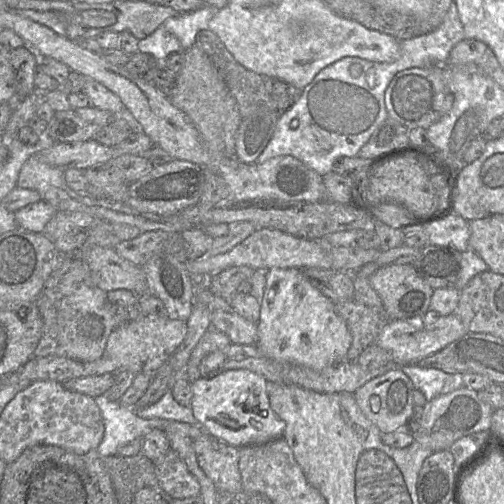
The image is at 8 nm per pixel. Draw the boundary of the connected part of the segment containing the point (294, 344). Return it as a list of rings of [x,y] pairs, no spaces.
[[[271,268],[265,271],[266,274],[266,285],[264,288],[264,294],[262,298],[262,302],[260,304],[260,317],[258,321],[257,334],[258,339],[256,343],[256,347],[260,350],[260,352],[266,357],[285,364],[297,364],[300,366],[304,366],[306,368],[310,368],[316,371],[323,371],[328,368],[333,368],[337,364],[345,361],[347,359],[348,350],[352,343],[352,336],[348,329],[348,326],[345,320],[337,311],[337,305],[324,294],[322,294],[316,287],[312,285],[309,279],[305,276],[302,269],[299,268]]]

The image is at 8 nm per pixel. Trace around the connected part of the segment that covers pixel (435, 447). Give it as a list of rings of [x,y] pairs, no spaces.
[[[461,387],[447,394],[441,394],[424,406],[419,429],[414,440],[428,446],[433,452],[448,450],[458,439],[478,432],[484,432],[491,427],[494,410],[479,399],[477,391]]]

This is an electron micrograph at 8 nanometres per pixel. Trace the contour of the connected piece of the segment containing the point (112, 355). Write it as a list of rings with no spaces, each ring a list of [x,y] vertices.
[[[142,314],[115,329],[107,340],[104,356],[112,360],[119,371],[137,374],[154,374],[174,353],[186,336],[187,322],[168,316]]]

